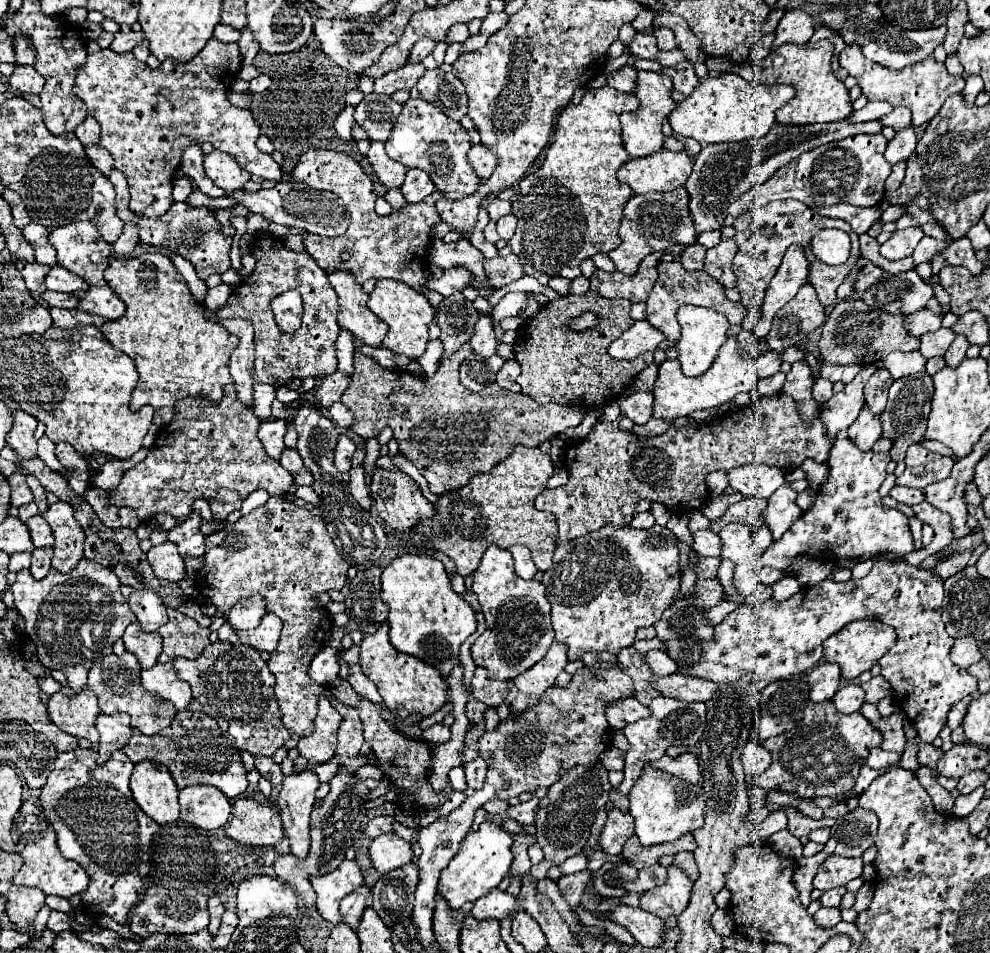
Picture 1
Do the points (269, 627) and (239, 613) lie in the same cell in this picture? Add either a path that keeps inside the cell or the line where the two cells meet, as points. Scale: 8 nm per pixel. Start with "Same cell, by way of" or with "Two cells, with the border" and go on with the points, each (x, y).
Two cells, with the border (235, 631), (255, 629), (255, 627), (258, 627), (258, 624), (261, 622), (263, 615), (265, 615), (265, 613), (268, 612)

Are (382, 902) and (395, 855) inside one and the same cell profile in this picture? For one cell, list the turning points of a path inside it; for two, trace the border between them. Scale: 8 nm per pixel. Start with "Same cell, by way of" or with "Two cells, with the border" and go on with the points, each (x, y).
Two cells, with the border (380, 875), (404, 867), (407, 863), (412, 863), (414, 860), (416, 860)

